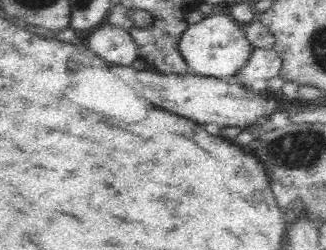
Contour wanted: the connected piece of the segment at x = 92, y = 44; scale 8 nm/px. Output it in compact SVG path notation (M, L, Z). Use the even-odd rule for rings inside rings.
M110 24L97 27L83 44L95 55L117 66L131 66L139 59L138 47L130 32Z

